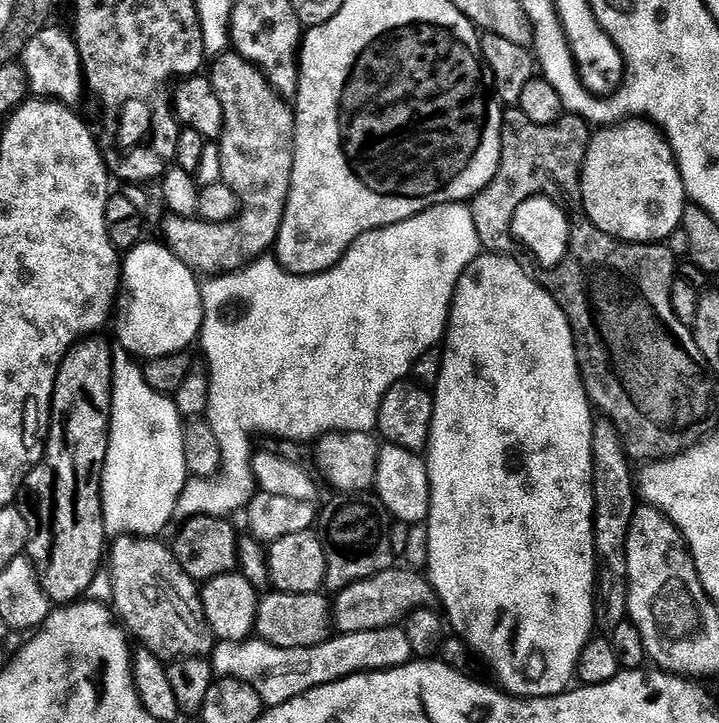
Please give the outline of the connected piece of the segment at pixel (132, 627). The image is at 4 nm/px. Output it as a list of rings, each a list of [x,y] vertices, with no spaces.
[[[120,534],[115,539],[106,552],[106,568],[107,571],[108,568],[112,571],[112,600],[116,603],[114,612],[122,621],[123,627],[152,651],[149,653],[164,658],[204,656],[211,653],[218,641],[212,634],[212,627],[208,625],[200,601],[200,588],[197,581],[192,580],[190,574],[182,570],[182,566],[178,566],[171,547],[165,541],[163,544],[163,539],[160,538],[137,538],[131,534]]]

